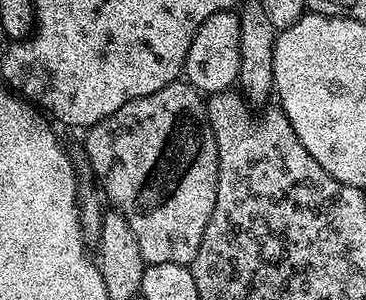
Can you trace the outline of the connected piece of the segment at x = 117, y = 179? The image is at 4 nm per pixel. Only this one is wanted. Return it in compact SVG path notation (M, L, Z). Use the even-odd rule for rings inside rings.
M178 81L159 89L159 93L151 93L147 97L139 97L135 101L127 101L123 109L115 109L111 117L99 121L94 127L88 128L85 135L85 155L93 166L95 174L101 178L100 190L105 190L104 198L110 199L112 206L127 217L127 225L131 225L135 233L135 241L139 241L139 253L143 253L146 264L150 263L183 263L192 264L195 253L199 253L199 245L203 241L203 233L207 229L207 221L211 221L211 209L215 209L215 193L219 181L219 153L215 145L215 133L209 124L209 115L205 112L206 100L199 92L189 86L188 82Z

